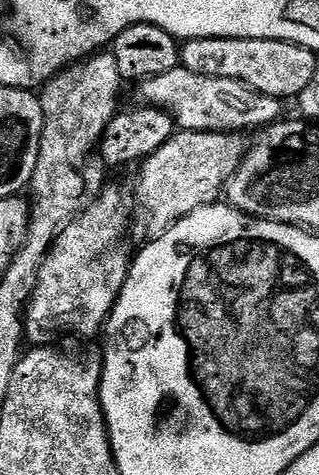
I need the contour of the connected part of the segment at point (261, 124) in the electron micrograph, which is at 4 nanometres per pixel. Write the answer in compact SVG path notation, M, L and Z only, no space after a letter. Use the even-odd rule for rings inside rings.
M181 66L168 70L168 74L160 74L151 80L143 80L137 85L141 103L152 104L155 108L165 108L174 118L174 123L183 132L229 132L246 134L249 128L261 130L269 124L277 124L283 115L283 101L268 94L260 94L252 86L232 78L219 76L201 76Z

